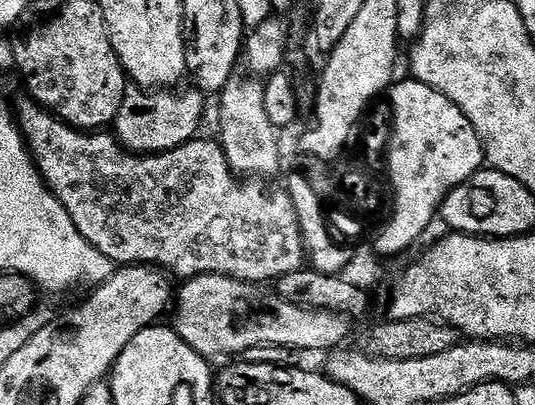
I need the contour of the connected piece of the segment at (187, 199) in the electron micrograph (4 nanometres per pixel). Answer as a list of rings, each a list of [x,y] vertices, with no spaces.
[[[26,98],[19,108],[16,108],[16,123],[22,139],[25,140],[31,156],[34,157],[34,164],[38,167],[38,172],[42,175],[51,194],[68,210],[76,230],[100,254],[104,254],[113,260],[115,265],[129,266],[132,264],[148,264],[157,266],[175,277],[189,278],[191,276],[231,276],[237,280],[247,280],[249,284],[265,285],[265,280],[276,282],[284,274],[292,274],[300,270],[307,263],[306,243],[302,237],[300,222],[296,206],[292,202],[289,191],[283,188],[269,188],[269,183],[263,182],[258,178],[240,178],[239,173],[231,172],[230,163],[226,157],[221,143],[217,139],[202,140],[195,138],[187,144],[176,146],[167,152],[155,152],[153,154],[135,154],[119,143],[117,135],[111,134],[106,130],[83,130],[74,128],[64,120],[58,119],[53,112],[43,108],[40,104],[35,104],[33,100]]]

